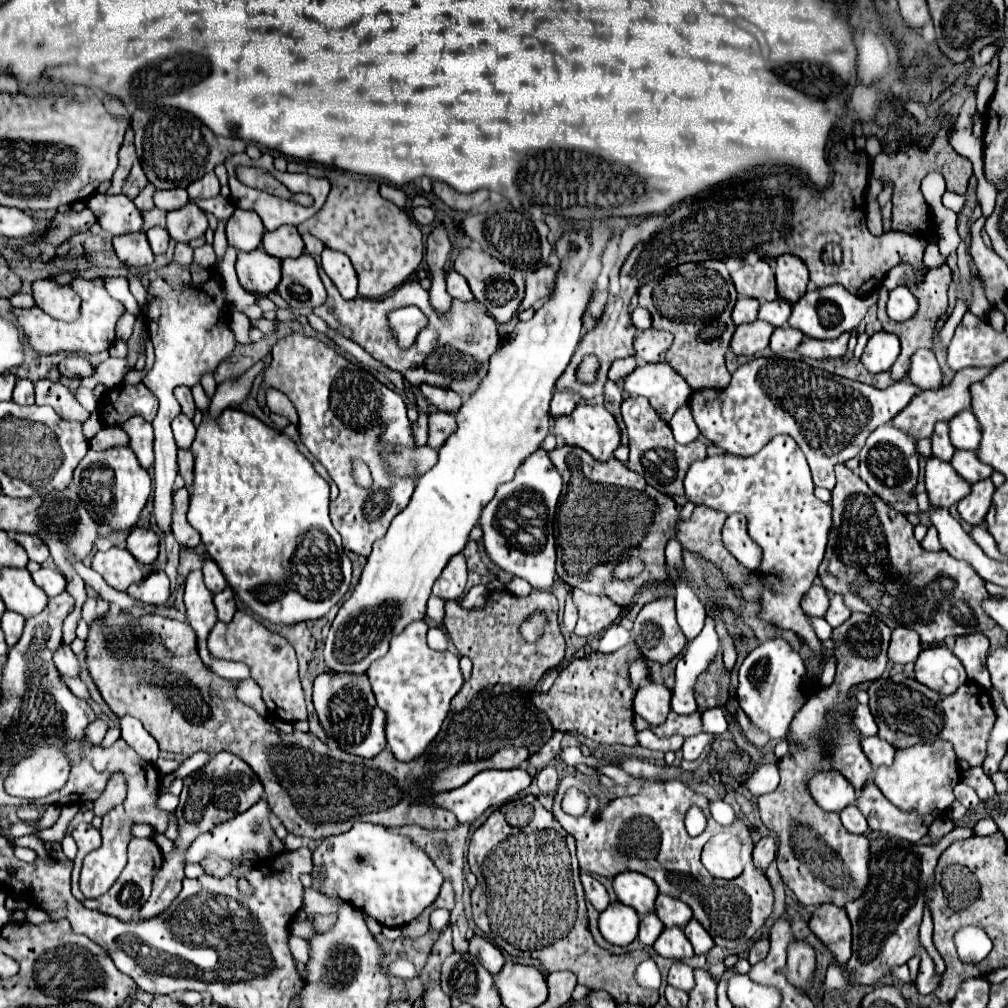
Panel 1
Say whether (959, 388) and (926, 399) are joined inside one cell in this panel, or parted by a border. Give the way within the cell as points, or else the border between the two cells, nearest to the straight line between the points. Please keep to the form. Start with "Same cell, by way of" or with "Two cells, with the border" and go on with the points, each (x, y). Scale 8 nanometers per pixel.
Same cell, by way of (943, 394)

